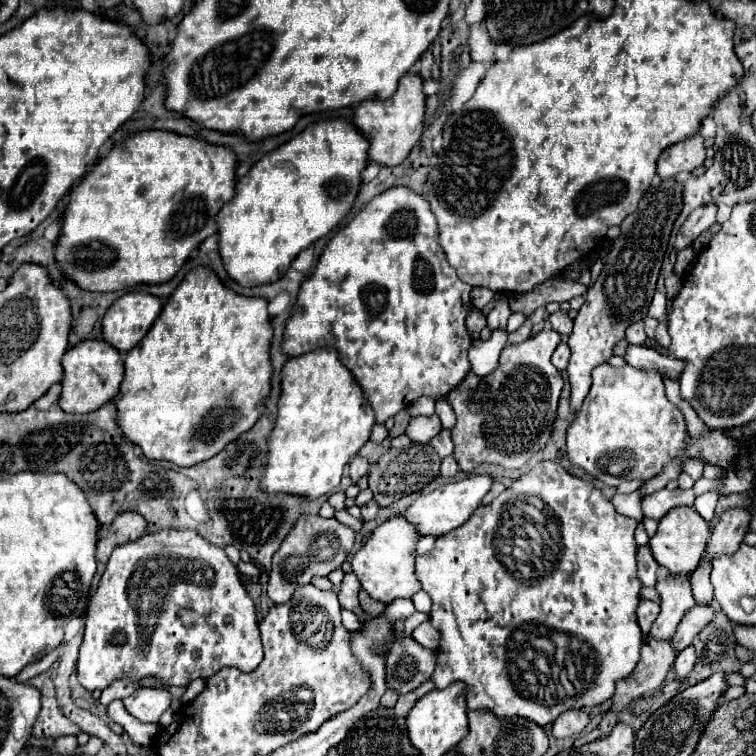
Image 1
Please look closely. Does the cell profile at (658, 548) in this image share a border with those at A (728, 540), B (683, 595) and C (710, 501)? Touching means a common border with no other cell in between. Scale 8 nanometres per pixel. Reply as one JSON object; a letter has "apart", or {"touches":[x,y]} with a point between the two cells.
{"A":{"touches":[709,538]},"B":{"touches":[678,574]},"C":{"touches":[700,515]}}

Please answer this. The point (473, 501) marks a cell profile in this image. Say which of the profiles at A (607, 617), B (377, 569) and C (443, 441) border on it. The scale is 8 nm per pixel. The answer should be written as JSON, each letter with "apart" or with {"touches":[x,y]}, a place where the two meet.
{"A":{"touches":[461,523]},"B":{"touches":[410,524]},"C":"apart"}

